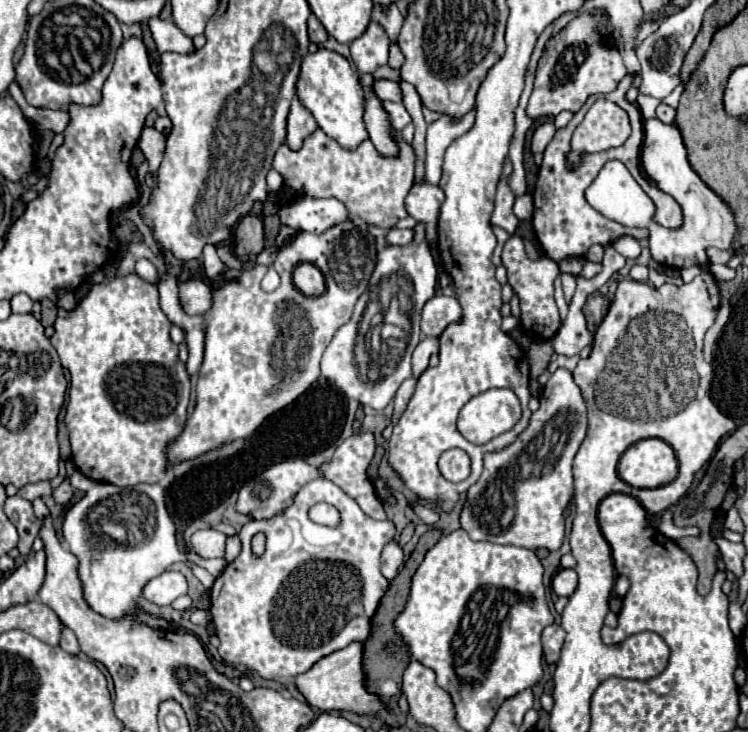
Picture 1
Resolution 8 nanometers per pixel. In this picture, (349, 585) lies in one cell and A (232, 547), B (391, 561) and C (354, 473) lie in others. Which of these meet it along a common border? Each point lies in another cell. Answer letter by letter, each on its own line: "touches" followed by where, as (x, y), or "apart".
A: touches (240, 549)
B: touches (380, 561)
C: touches (356, 502)

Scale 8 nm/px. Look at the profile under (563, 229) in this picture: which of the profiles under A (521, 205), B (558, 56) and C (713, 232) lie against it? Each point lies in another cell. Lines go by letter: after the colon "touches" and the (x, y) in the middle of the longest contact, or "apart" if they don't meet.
A: touches (533, 207)
B: touches (585, 102)
C: touches (657, 185)

